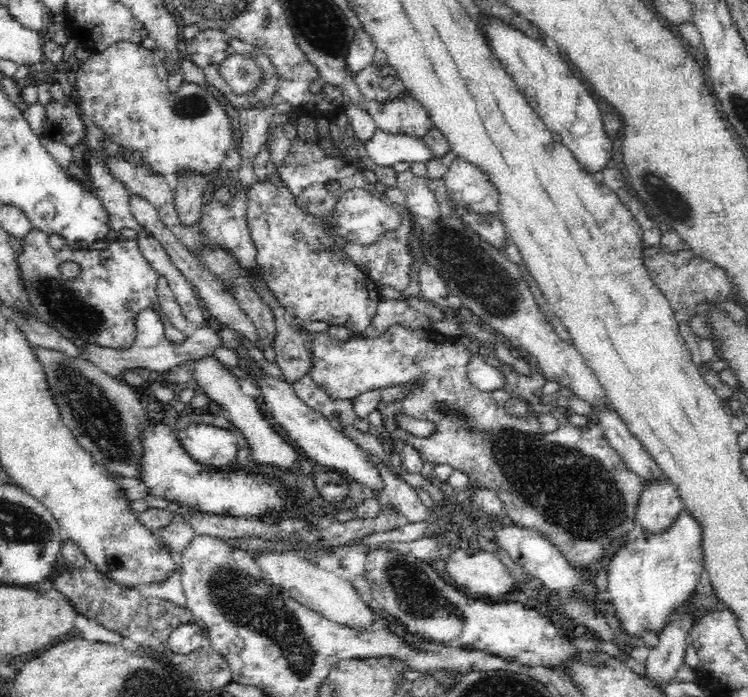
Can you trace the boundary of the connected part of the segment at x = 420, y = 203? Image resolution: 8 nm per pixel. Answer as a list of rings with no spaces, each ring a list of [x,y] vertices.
[[[407,170],[396,174],[398,188],[406,194],[406,206],[418,216],[426,218],[440,218],[446,211],[434,197],[430,187],[430,180],[426,177],[418,177]]]

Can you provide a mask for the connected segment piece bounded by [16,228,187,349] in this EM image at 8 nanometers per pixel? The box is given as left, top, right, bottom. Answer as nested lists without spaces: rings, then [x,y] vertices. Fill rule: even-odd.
[[[32,228],[21,240],[22,251],[16,254],[30,308],[42,323],[70,341],[80,338],[86,344],[125,349],[130,348],[138,336],[138,317],[142,310],[150,309],[160,317],[166,339],[177,344],[187,339],[160,308],[156,293],[160,276],[144,259],[135,240],[120,236],[109,241],[104,250],[72,250],[67,246],[56,251],[48,244],[48,238],[41,230]],[[66,260],[82,266],[77,280],[66,280],[60,275],[60,264]]]

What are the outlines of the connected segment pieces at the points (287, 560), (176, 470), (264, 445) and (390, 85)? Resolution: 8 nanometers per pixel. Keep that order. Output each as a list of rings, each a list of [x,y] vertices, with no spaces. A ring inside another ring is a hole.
[[[262,551],[255,554],[260,570],[274,585],[286,589],[290,596],[300,604],[322,614],[324,618],[351,629],[375,630],[375,613],[362,600],[352,582],[330,570],[320,568],[318,563],[303,559],[297,551]]]
[[[161,419],[153,420],[143,430],[142,455],[138,459],[138,480],[148,494],[162,496],[198,513],[222,516],[254,516],[262,518],[272,512],[284,512],[294,502],[288,490],[278,480],[262,474],[248,476],[246,472],[226,472],[226,468],[204,466],[196,462],[183,448],[174,431],[164,426]]]
[[[214,355],[195,360],[190,368],[192,369],[191,376],[197,382],[201,392],[211,399],[212,403],[216,403],[218,407],[228,412],[228,420],[239,431],[239,436],[244,438],[246,444],[250,446],[250,460],[252,462],[266,464],[272,468],[283,468],[286,472],[296,470],[294,464],[300,457],[298,451],[294,450],[294,447],[290,446],[266,420],[264,414],[260,412],[260,402],[242,392],[240,378],[229,372]]]
[[[371,65],[356,73],[358,89],[370,101],[388,102],[407,91],[394,67]]]

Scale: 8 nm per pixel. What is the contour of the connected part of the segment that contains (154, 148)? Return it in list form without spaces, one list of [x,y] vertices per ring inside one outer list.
[[[116,42],[106,50],[91,52],[90,58],[76,72],[78,104],[84,119],[124,149],[142,152],[142,165],[152,173],[162,176],[175,174],[178,177],[186,173],[218,171],[226,152],[235,144],[230,116],[207,88],[194,82],[184,81],[176,92],[170,92],[167,85],[169,74],[165,67],[158,51],[146,49],[140,43]]]

